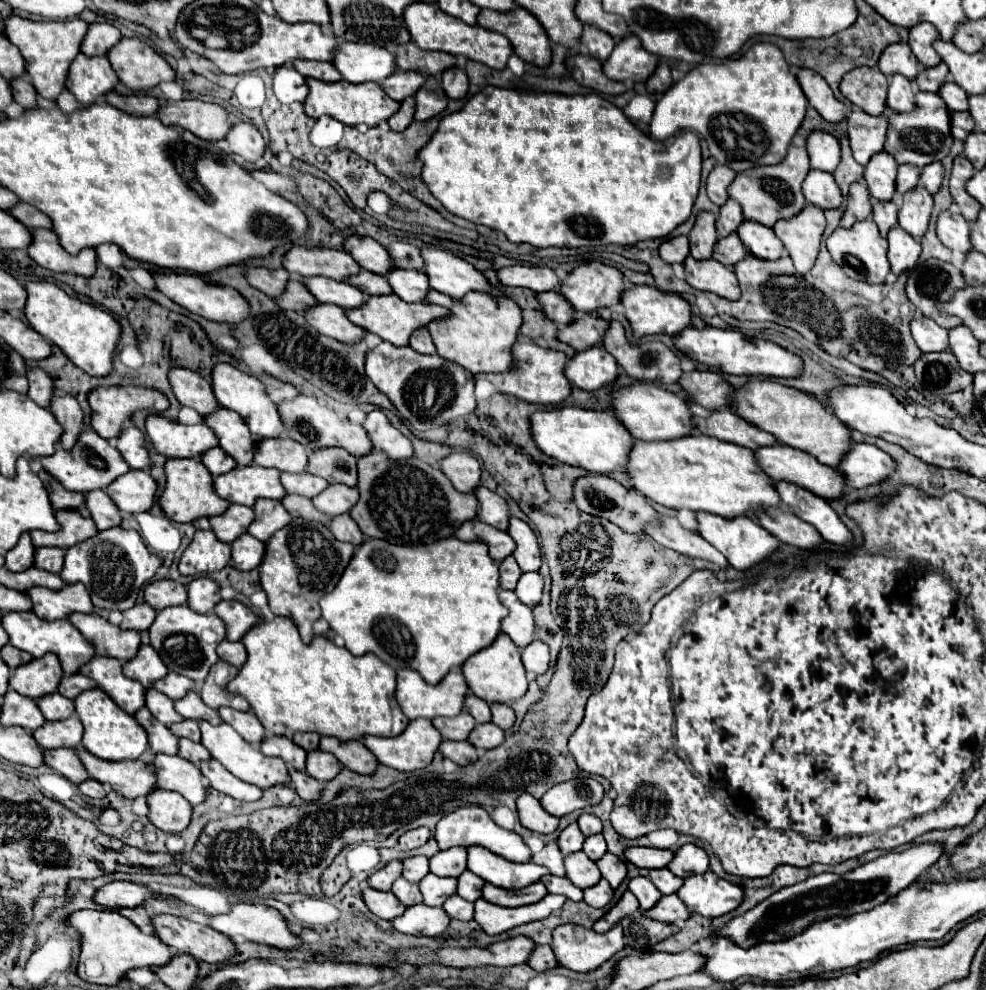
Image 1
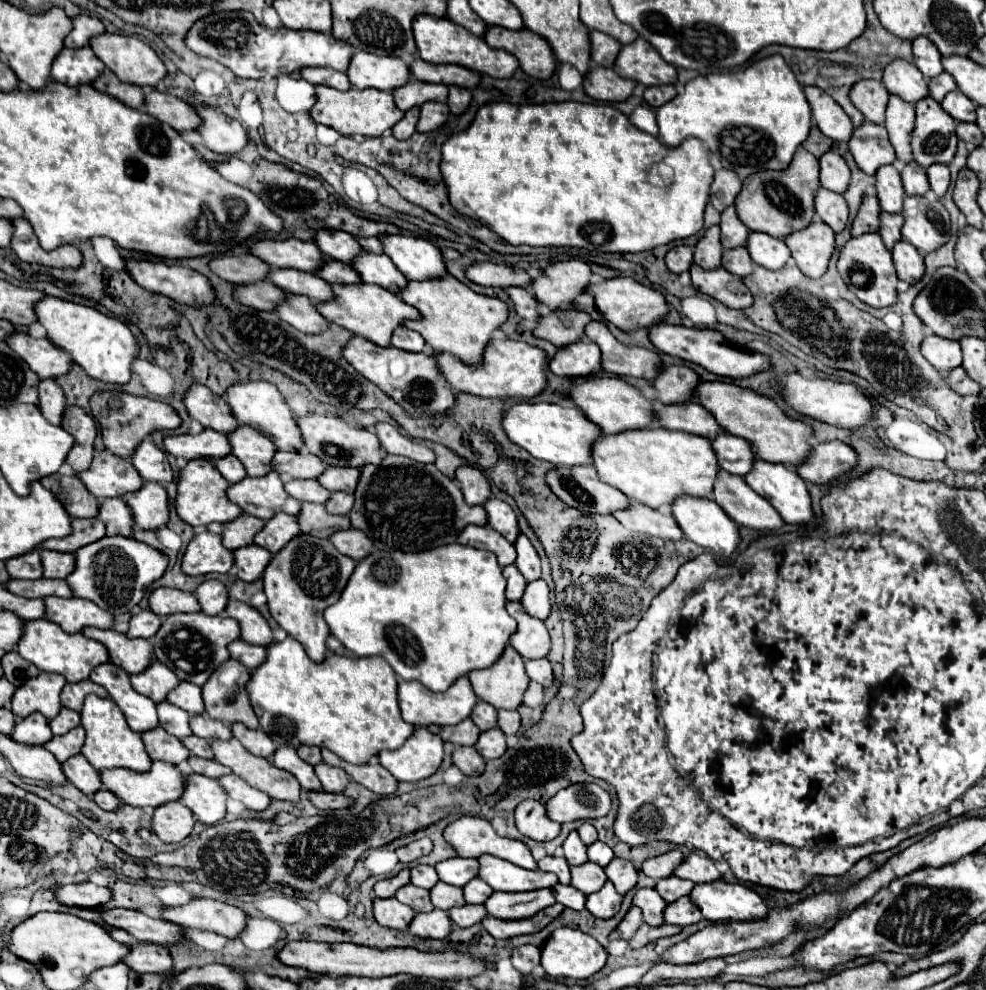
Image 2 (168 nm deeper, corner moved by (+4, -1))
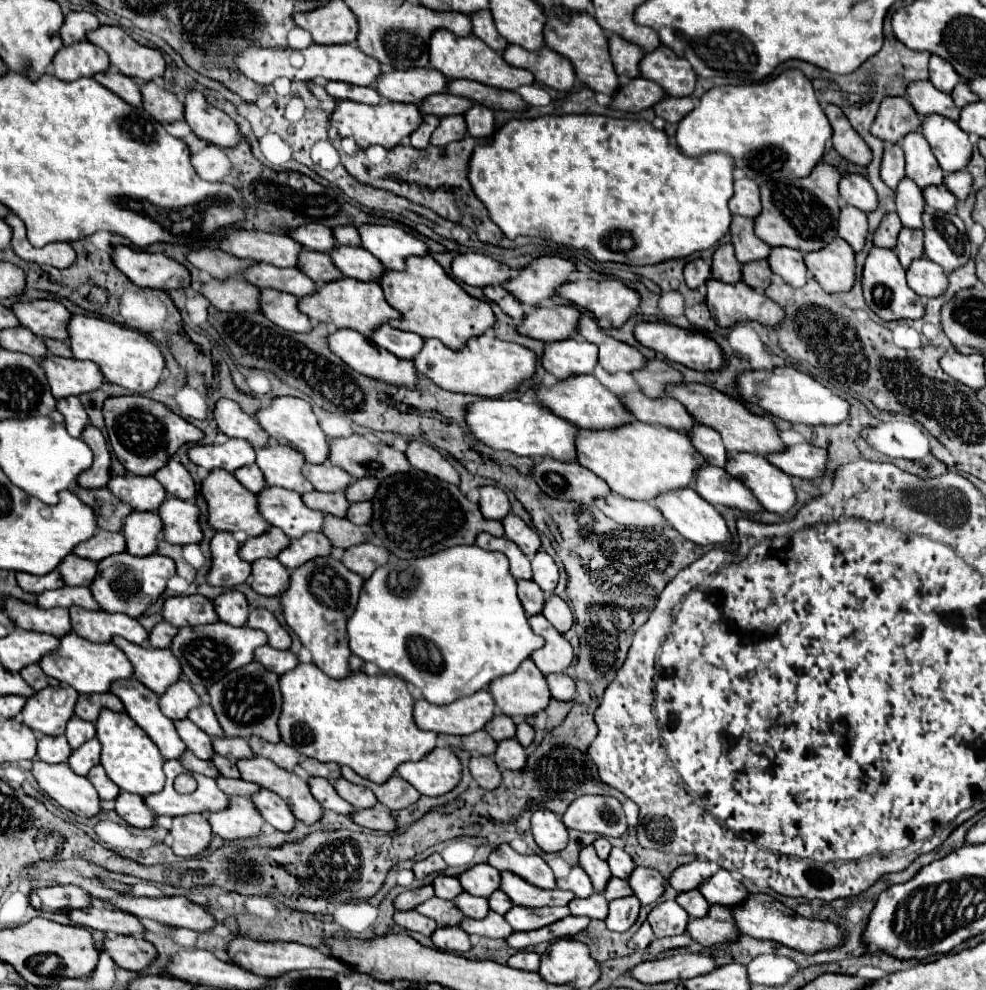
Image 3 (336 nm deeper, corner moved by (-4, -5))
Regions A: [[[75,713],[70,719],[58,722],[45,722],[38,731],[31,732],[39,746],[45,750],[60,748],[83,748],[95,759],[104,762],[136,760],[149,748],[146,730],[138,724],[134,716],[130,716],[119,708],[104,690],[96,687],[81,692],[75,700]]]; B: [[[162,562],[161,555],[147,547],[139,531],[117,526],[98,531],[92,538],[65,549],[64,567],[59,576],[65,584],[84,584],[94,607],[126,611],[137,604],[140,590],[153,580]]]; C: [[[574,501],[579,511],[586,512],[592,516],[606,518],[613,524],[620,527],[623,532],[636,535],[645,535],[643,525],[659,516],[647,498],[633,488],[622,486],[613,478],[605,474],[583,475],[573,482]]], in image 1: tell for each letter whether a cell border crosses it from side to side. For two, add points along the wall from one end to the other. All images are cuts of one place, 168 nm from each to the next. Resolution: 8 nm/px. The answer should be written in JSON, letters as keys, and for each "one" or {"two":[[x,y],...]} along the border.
{"A":{"two":[[74,713],[79,717],[83,728],[80,747]]},"B":"one","C":"one"}

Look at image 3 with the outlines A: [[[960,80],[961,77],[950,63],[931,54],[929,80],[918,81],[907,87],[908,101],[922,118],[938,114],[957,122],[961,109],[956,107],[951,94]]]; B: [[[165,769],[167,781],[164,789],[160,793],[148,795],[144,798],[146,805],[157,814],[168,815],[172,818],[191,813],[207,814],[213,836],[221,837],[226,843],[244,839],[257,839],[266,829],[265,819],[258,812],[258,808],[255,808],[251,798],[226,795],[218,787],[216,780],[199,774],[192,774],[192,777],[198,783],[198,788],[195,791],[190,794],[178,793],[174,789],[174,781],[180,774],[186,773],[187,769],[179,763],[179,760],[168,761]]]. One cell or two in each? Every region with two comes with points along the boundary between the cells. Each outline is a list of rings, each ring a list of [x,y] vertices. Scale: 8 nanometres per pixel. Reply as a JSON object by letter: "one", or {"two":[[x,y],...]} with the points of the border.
{"A":{"two":[[929,79],[936,88],[950,94]]},"B":{"two":[[229,796],[227,808],[207,814]]}}

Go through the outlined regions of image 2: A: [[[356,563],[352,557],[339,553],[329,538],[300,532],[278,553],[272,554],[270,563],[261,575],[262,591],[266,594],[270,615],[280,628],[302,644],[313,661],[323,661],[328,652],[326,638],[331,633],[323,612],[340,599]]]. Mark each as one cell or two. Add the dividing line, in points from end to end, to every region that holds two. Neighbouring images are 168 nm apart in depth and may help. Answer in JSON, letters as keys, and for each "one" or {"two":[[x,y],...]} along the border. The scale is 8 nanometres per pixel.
{"A":"one"}

